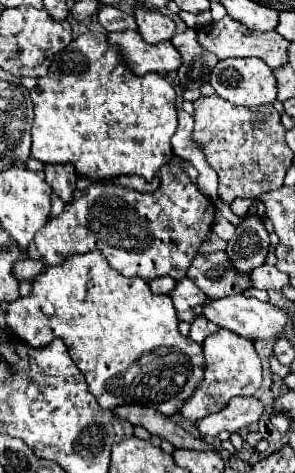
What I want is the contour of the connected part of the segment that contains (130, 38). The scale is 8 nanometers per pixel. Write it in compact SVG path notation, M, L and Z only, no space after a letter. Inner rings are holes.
M113 32L107 34L111 44L119 44L125 62L137 76L147 72L169 74L181 68L181 54L173 48L171 42L165 44L147 44L139 32Z

